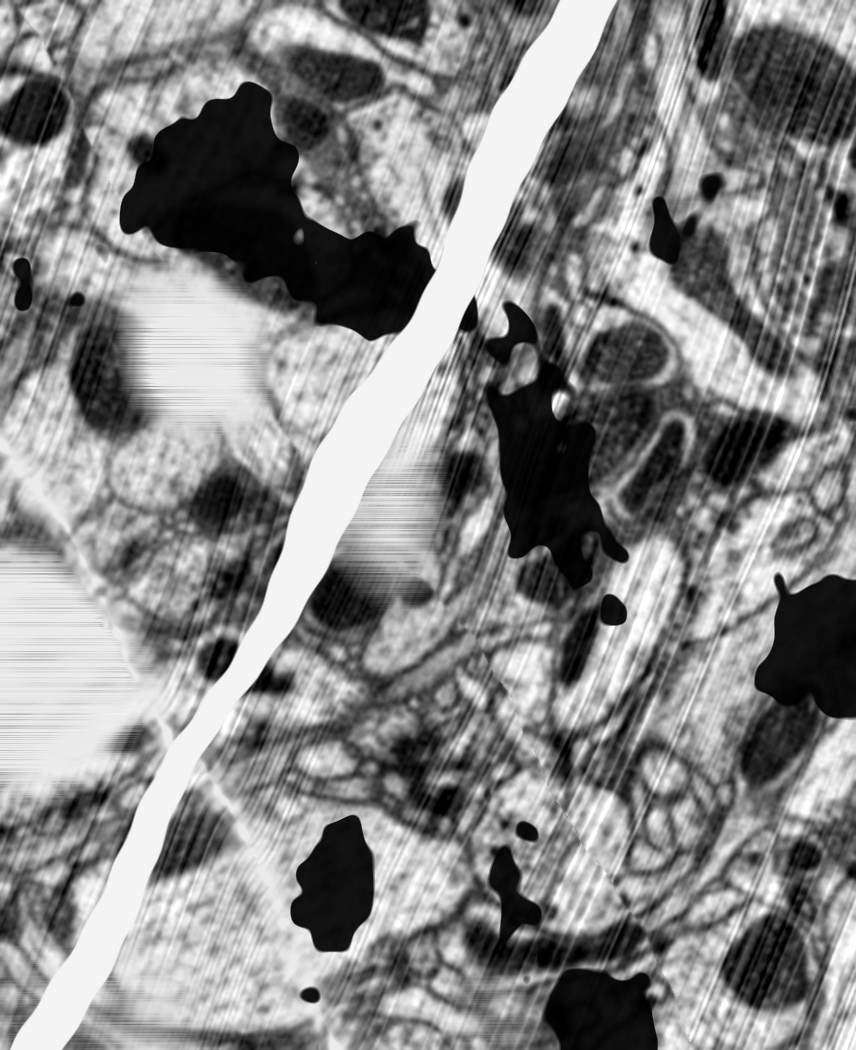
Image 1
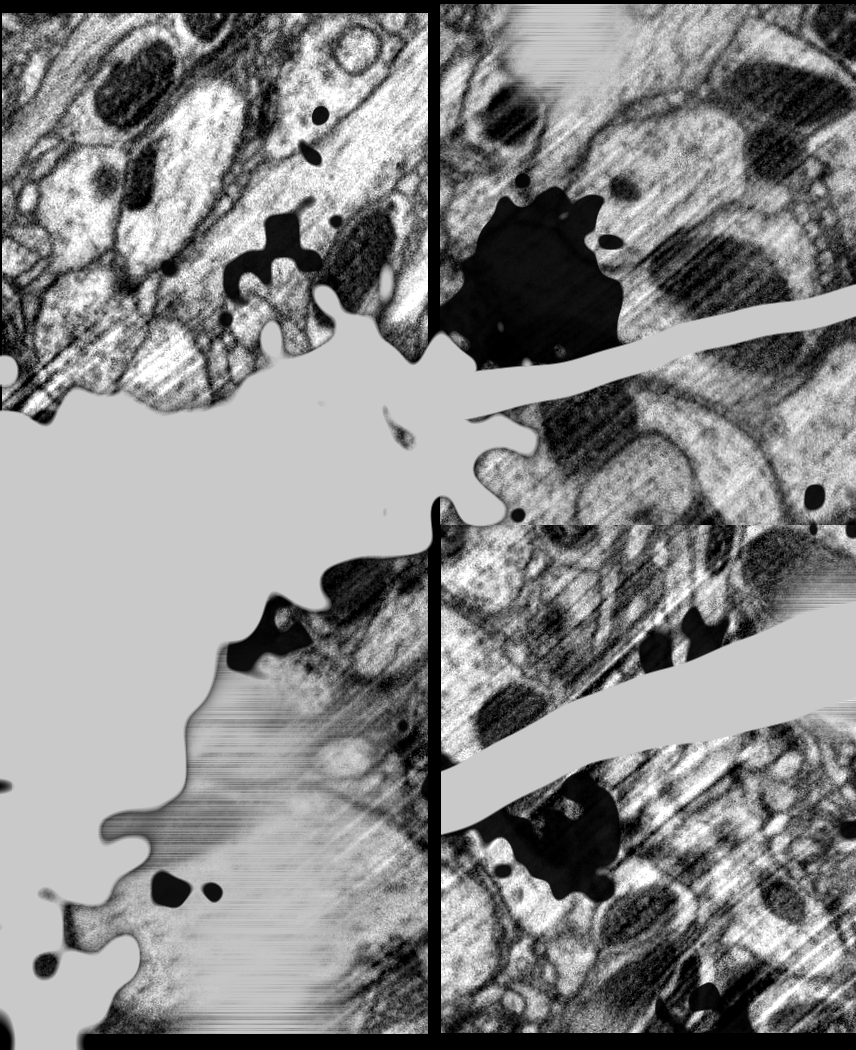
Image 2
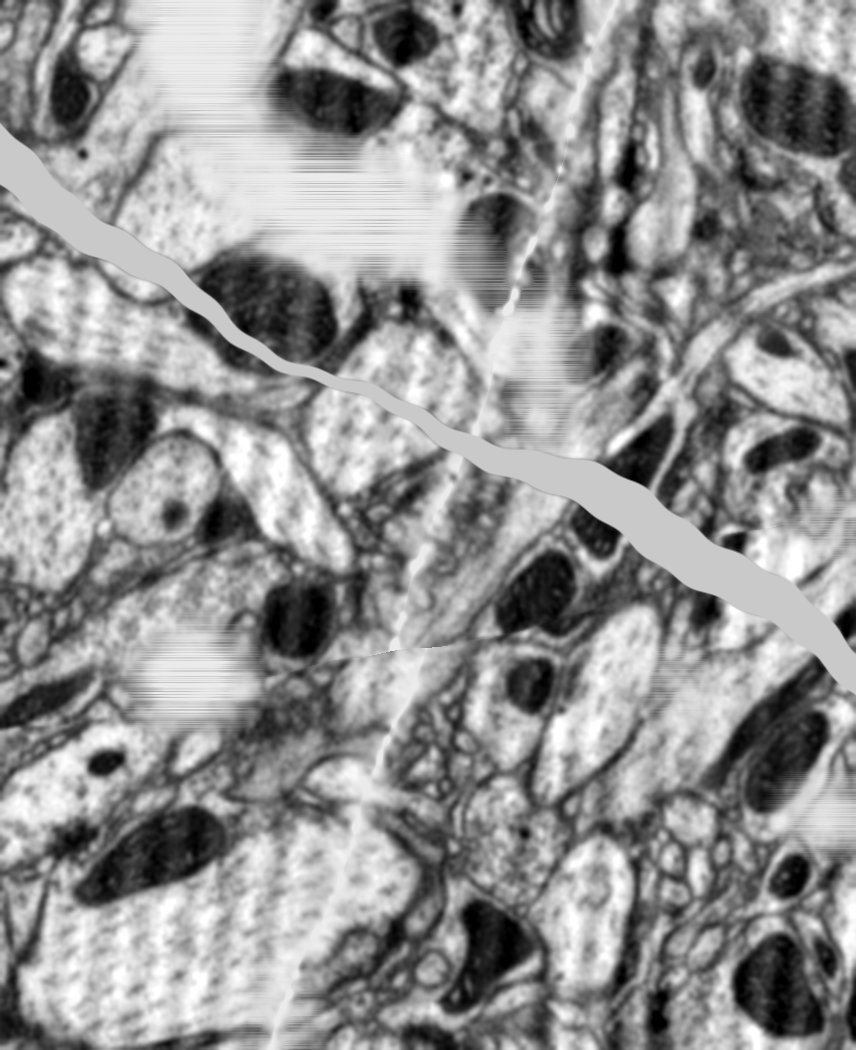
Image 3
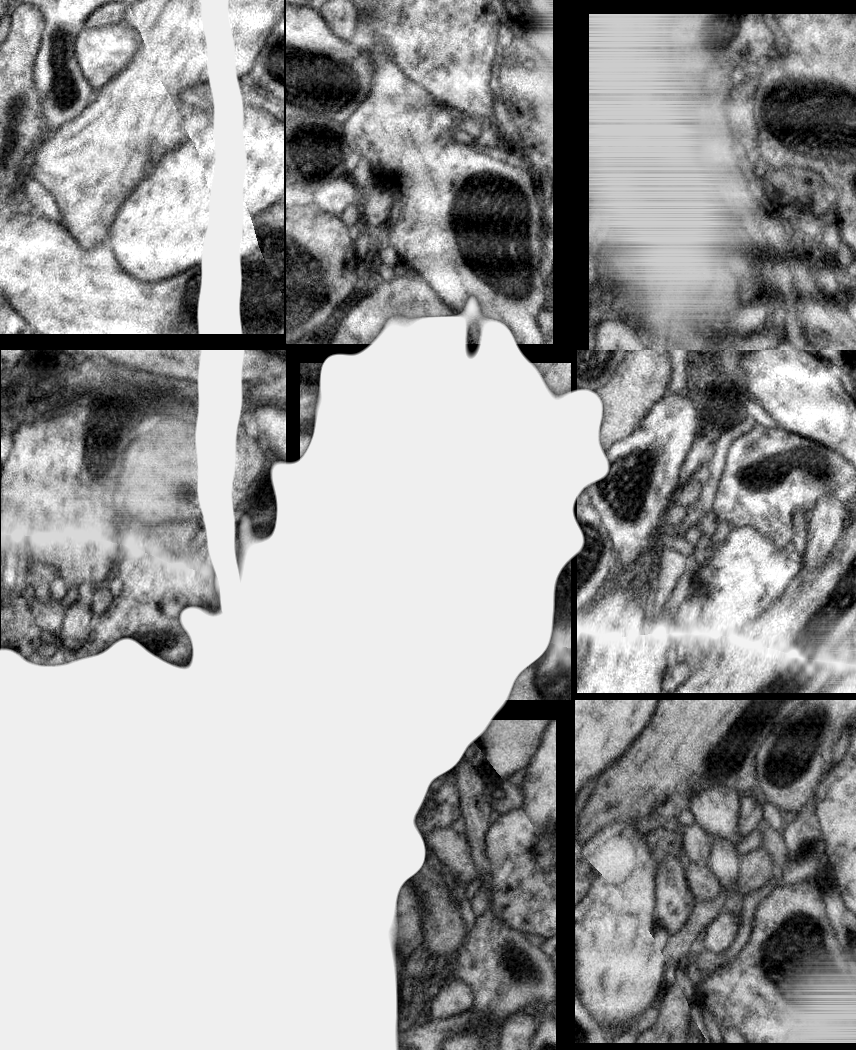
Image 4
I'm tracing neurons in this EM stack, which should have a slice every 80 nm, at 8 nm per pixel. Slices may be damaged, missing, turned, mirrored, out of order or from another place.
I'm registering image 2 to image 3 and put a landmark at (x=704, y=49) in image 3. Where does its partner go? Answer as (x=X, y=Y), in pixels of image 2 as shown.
(x=717, y=537)

